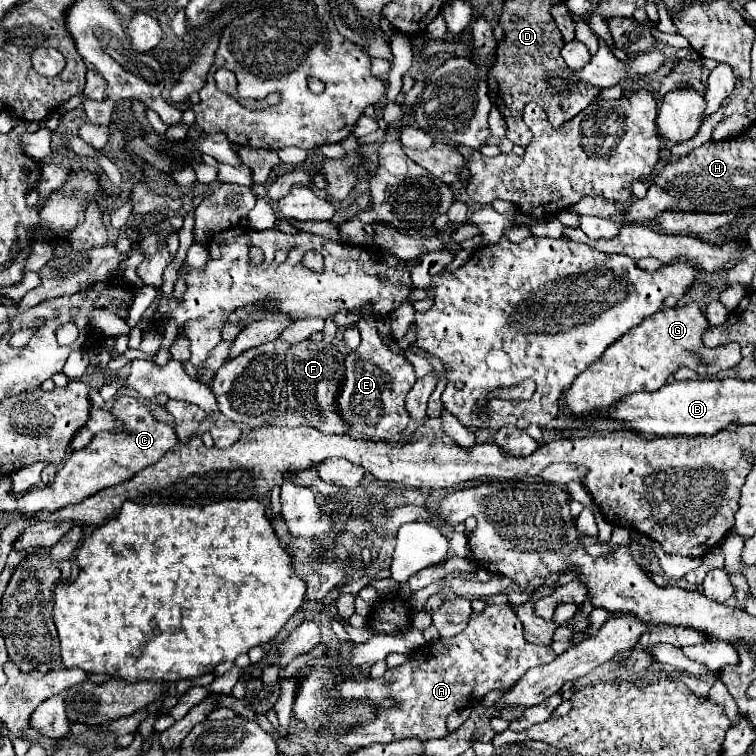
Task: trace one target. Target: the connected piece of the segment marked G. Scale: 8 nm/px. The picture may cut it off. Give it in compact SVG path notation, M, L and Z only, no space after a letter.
M697 303L657 311L617 339L601 355L601 359L585 369L585 373L579 373L573 385L563 393L567 409L573 415L585 415L589 411L607 409L623 397L639 391L657 391L683 365L697 371L701 377L713 377L719 371L737 365L741 361L741 347L737 343L729 343L727 351L707 349L701 341L701 335L707 327L709 323Z

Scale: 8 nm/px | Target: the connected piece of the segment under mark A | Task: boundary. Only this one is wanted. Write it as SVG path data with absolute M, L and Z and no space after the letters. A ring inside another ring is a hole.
M491 605L481 615L471 615L465 631L451 639L439 639L425 645L425 649L411 653L407 663L387 669L381 679L361 675L363 667L353 669L357 675L343 675L341 655L323 655L317 665L309 667L309 675L297 679L293 713L307 725L307 729L319 731L331 725L329 713L337 705L365 699L371 705L373 717L349 731L331 733L335 741L355 749L403 737L447 737L447 717L453 711L477 705L491 689L507 689L515 685L531 667L553 663L555 657L557 655L551 647L525 641L523 627L509 605ZM383 699L395 699L395 705L381 709Z

